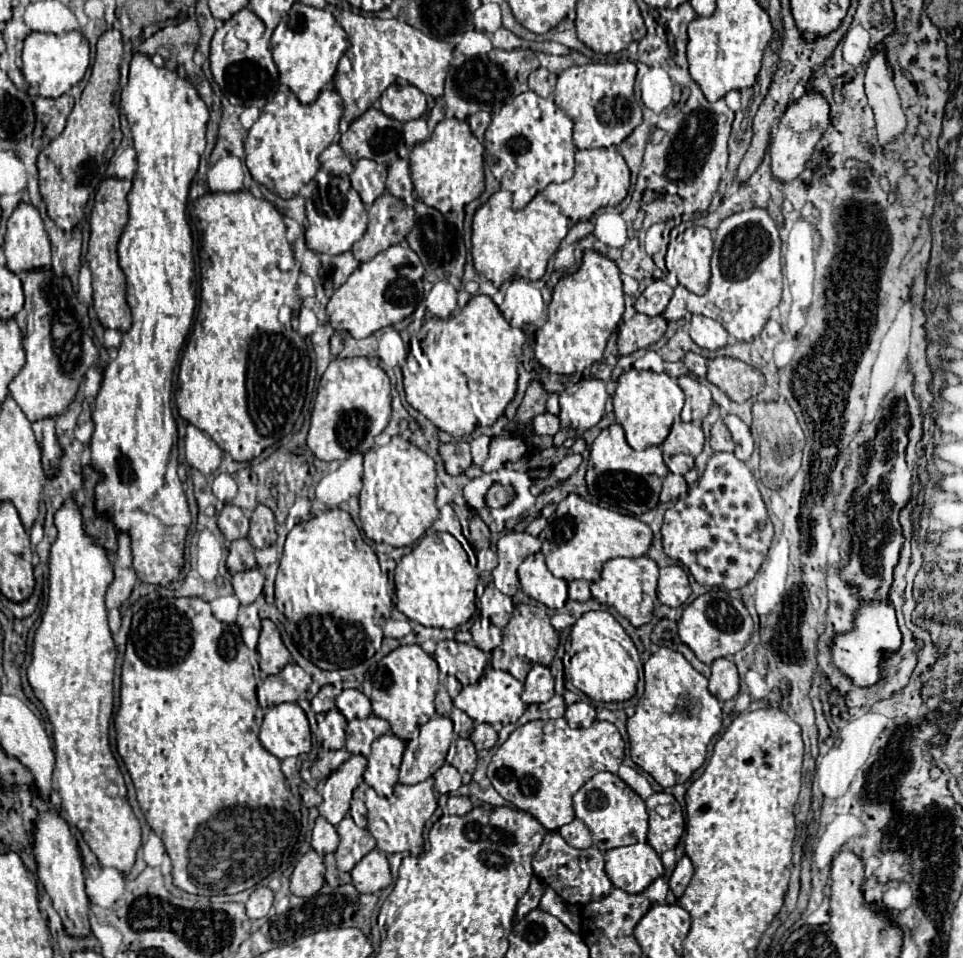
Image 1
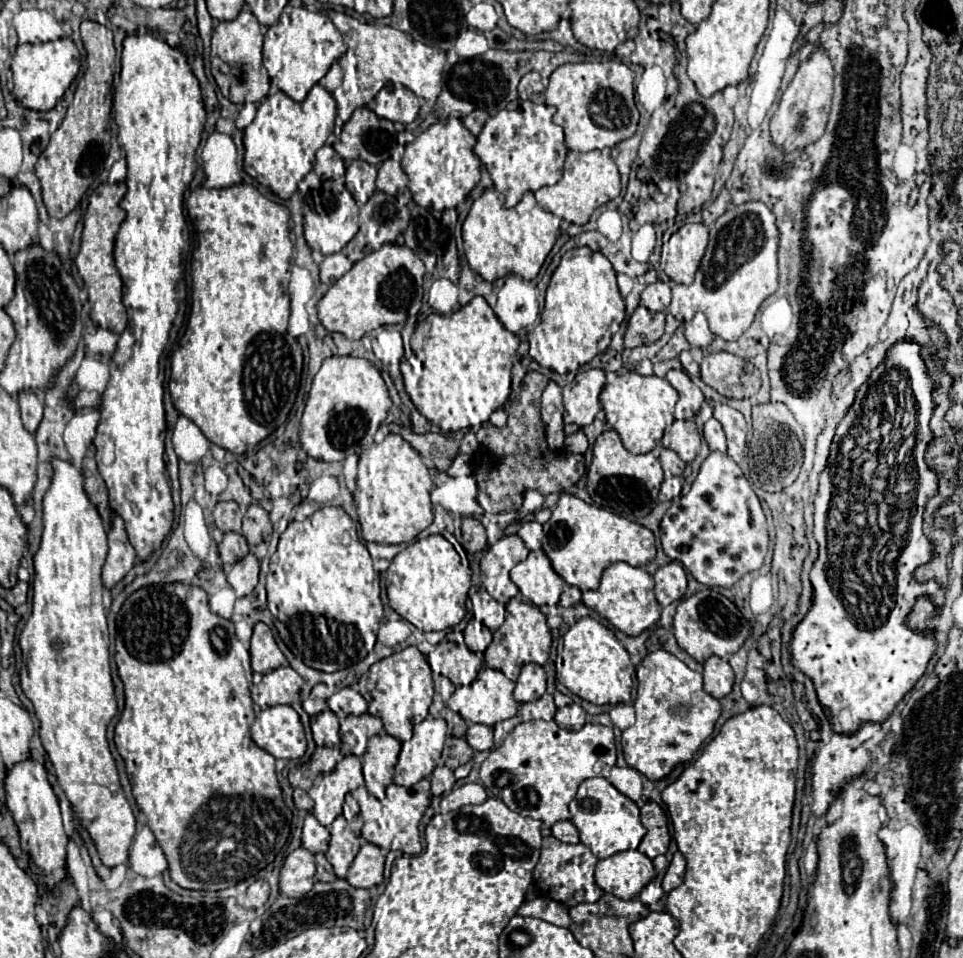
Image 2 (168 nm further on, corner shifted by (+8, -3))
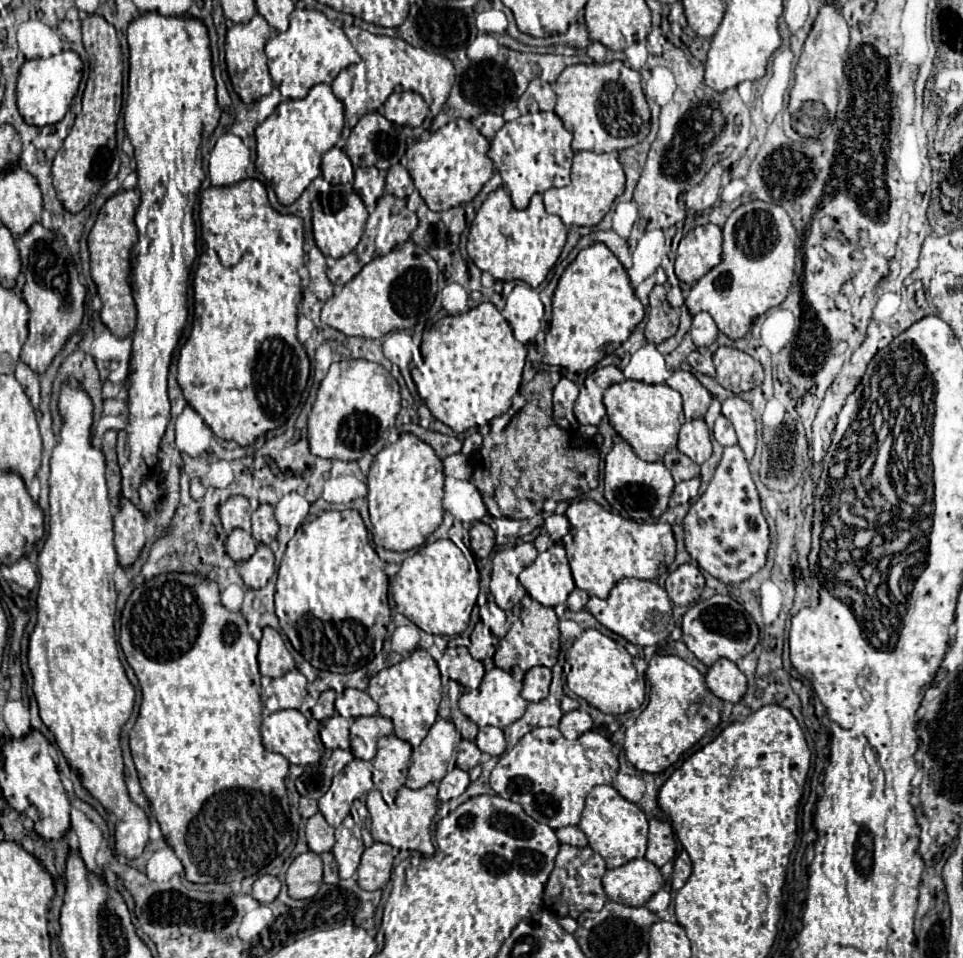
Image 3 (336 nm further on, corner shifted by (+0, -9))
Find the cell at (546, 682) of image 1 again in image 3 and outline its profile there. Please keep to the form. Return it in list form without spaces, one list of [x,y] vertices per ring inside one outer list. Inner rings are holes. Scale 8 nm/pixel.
[[[531,667],[523,679],[521,697],[525,701],[541,701],[545,699],[545,695],[549,695],[549,683],[551,683],[551,669]]]

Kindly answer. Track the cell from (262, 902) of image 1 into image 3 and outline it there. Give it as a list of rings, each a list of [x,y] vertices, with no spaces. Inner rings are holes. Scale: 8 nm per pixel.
[[[261,875],[261,877],[253,883],[253,893],[251,893],[251,895],[253,895],[259,903],[267,905],[267,903],[271,903],[271,901],[279,895],[279,889],[281,889],[281,883],[279,883],[277,877],[273,877],[273,875]]]

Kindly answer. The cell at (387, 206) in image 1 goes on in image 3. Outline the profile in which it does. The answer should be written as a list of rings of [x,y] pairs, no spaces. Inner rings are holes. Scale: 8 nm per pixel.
[[[383,195],[375,210],[369,213],[365,231],[355,253],[365,265],[393,247],[405,243],[417,227],[417,215],[407,209],[405,199]]]

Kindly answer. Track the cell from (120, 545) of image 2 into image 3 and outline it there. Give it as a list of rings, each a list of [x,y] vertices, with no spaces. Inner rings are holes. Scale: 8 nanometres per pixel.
[[[121,497],[119,511],[113,517],[115,549],[123,567],[131,565],[145,545],[145,515],[129,499]]]

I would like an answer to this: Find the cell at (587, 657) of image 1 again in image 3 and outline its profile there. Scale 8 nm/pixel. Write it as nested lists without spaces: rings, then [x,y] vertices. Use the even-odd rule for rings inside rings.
[[[587,629],[569,649],[567,663],[571,671],[567,675],[569,689],[585,699],[589,705],[597,707],[603,713],[621,715],[639,709],[645,701],[645,679],[633,667],[633,659],[623,645],[605,637],[597,629]]]

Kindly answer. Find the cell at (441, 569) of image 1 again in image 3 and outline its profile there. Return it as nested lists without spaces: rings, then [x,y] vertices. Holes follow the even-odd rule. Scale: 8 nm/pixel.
[[[439,539],[421,545],[401,563],[399,573],[393,577],[393,599],[397,611],[425,633],[451,637],[463,633],[469,625],[469,615],[479,595],[479,580],[479,573],[469,571],[461,549],[449,539]]]

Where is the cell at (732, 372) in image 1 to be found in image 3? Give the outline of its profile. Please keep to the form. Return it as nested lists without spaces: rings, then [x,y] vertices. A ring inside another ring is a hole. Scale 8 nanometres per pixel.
[[[719,347],[713,355],[717,369],[715,381],[735,395],[749,391],[763,383],[763,367],[745,351],[733,347]]]

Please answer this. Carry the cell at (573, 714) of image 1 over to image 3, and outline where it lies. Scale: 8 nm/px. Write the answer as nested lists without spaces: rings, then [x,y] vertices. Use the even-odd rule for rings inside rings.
[[[571,711],[571,713],[565,713],[561,723],[559,723],[559,731],[567,737],[567,739],[577,739],[579,735],[583,735],[585,731],[591,731],[593,729],[593,721],[589,717],[589,713],[585,711]]]

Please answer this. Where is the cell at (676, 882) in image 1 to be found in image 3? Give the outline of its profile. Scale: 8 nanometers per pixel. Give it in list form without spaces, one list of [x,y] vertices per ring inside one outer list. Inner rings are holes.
[[[681,851],[675,859],[675,871],[673,871],[673,879],[671,879],[671,889],[673,891],[679,891],[685,881],[689,879],[691,875],[691,859],[687,855],[687,851]]]

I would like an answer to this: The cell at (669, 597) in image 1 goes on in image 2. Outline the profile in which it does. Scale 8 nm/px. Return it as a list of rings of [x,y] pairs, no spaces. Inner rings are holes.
[[[673,561],[665,567],[659,567],[653,579],[655,579],[655,599],[661,607],[667,607],[669,603],[683,599],[687,591],[687,575],[681,563]]]

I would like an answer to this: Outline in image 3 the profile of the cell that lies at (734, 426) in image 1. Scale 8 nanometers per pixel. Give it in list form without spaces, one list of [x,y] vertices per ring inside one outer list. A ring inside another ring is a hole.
[[[737,395],[727,397],[723,401],[723,415],[733,423],[735,431],[737,431],[739,445],[745,451],[747,461],[751,461],[751,457],[755,453],[755,443],[757,443],[755,419],[753,419],[753,413],[751,413],[751,405]]]

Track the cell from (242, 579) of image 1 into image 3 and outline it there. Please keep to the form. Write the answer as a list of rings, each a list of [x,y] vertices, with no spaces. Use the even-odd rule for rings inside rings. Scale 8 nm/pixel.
[[[259,545],[255,555],[237,565],[239,573],[249,589],[261,589],[267,585],[271,575],[275,573],[275,557],[269,545]]]

